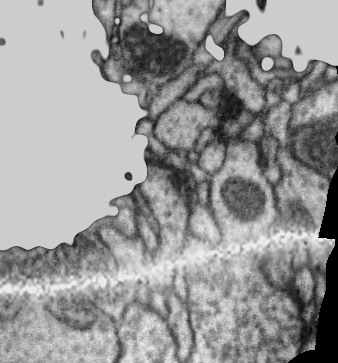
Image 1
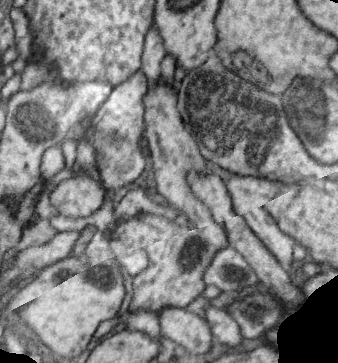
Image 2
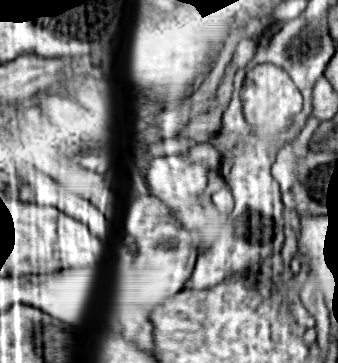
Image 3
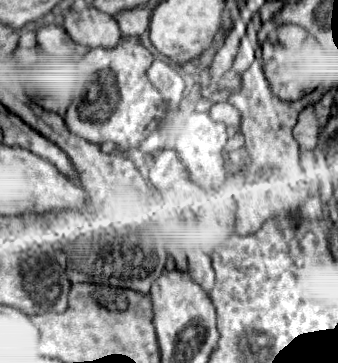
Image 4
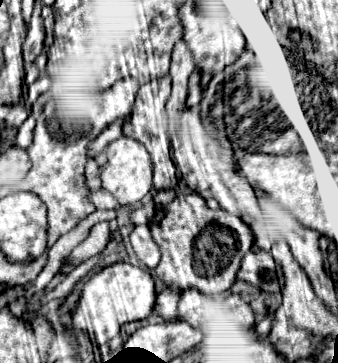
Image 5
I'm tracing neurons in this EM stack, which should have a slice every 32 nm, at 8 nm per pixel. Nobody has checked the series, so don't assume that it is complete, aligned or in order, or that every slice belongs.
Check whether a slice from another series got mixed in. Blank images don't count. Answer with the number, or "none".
none

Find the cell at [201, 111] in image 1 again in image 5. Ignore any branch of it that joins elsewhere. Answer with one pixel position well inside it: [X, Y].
[128, 172]

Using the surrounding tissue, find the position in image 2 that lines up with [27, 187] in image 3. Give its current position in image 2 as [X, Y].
[297, 256]

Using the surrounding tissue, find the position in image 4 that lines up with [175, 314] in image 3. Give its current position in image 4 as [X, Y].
[227, 261]

